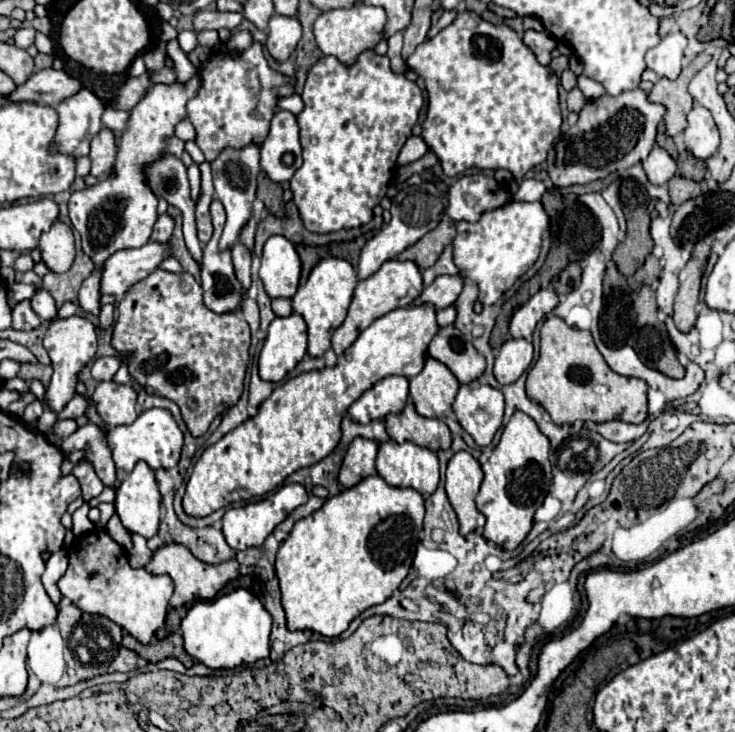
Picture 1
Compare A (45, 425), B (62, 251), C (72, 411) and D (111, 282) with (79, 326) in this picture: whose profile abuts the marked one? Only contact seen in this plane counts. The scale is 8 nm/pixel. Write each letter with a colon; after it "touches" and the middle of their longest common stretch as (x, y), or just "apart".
A: touches (51, 407)
B: apart
C: touches (66, 404)
D: apart

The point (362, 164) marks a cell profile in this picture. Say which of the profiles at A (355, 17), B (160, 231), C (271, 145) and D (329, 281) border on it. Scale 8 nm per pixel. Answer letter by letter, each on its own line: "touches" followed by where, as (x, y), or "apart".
A: touches (343, 62)
B: apart
C: touches (301, 147)
D: apart

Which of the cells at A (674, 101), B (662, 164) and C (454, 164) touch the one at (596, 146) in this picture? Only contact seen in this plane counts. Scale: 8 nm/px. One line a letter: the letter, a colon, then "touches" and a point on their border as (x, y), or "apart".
A: touches (659, 103)
B: touches (648, 153)
C: touches (551, 146)

